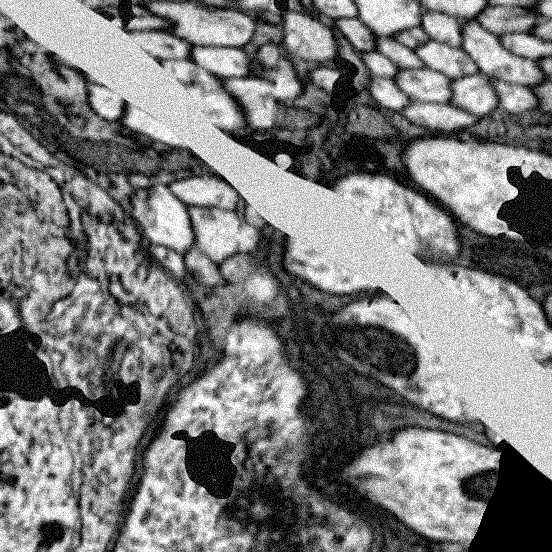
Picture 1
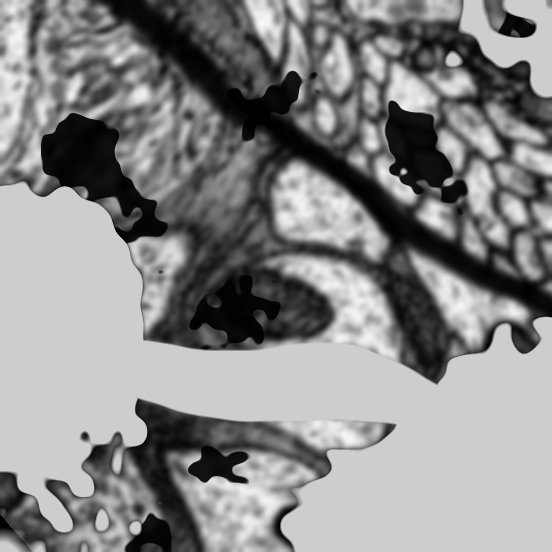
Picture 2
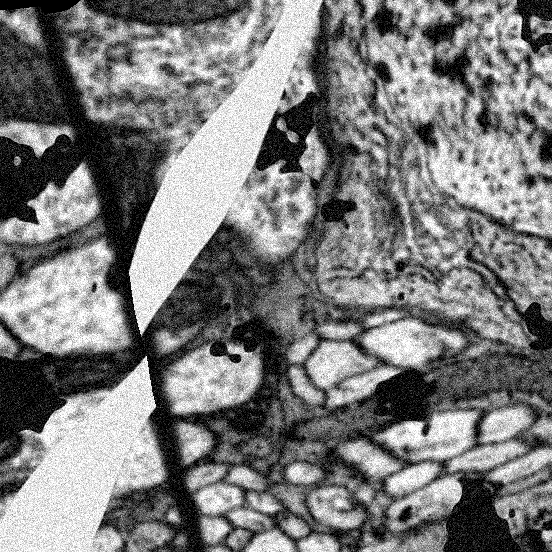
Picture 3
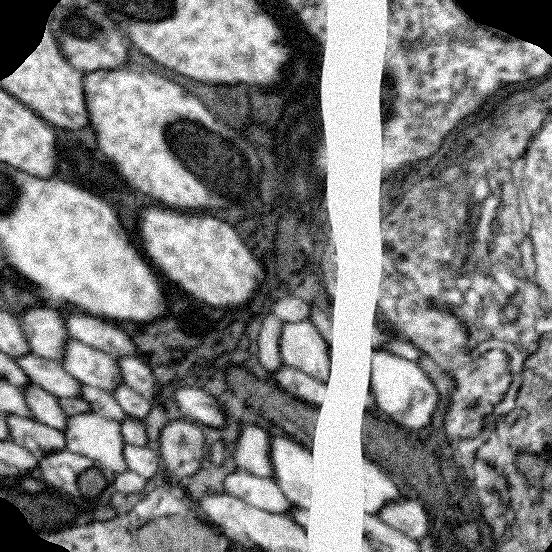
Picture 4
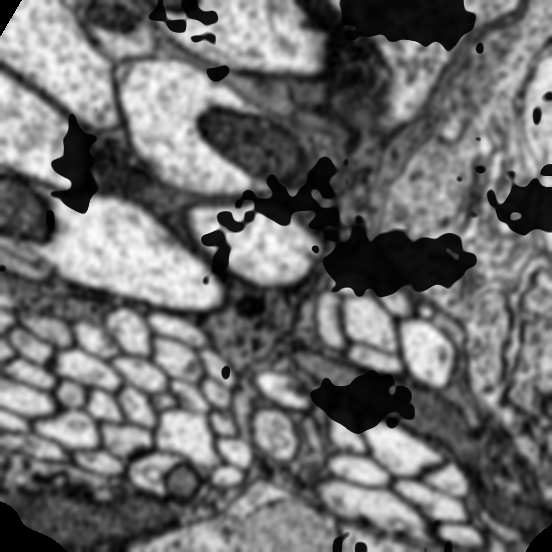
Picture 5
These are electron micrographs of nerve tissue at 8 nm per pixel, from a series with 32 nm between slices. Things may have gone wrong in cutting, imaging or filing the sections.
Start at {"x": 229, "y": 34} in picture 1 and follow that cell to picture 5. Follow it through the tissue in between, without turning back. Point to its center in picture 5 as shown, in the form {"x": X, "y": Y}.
{"x": 384, "y": 508}

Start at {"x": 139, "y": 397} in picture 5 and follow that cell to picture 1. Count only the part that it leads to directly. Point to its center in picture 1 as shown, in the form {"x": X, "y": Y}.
{"x": 439, "y": 27}

